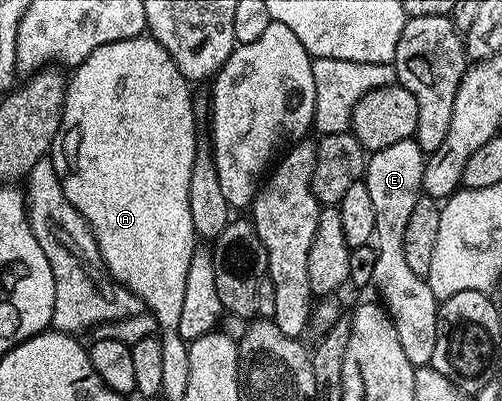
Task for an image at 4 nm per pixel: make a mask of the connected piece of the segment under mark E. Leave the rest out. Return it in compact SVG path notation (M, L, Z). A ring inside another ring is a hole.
M412 138L395 142L392 146L383 147L381 150L372 153L368 157L366 174L363 183L372 199L373 214L376 215L375 228L375 249L377 252L376 268L373 270L373 286L381 294L382 303L394 322L397 336L401 338L401 346L404 347L405 358L409 359L415 367L428 367L433 358L434 347L436 346L436 322L438 320L438 305L432 290L429 288L424 277L419 276L406 265L404 238L406 223L413 214L417 204L417 198L423 193L423 174L426 155L420 150L420 146Z

